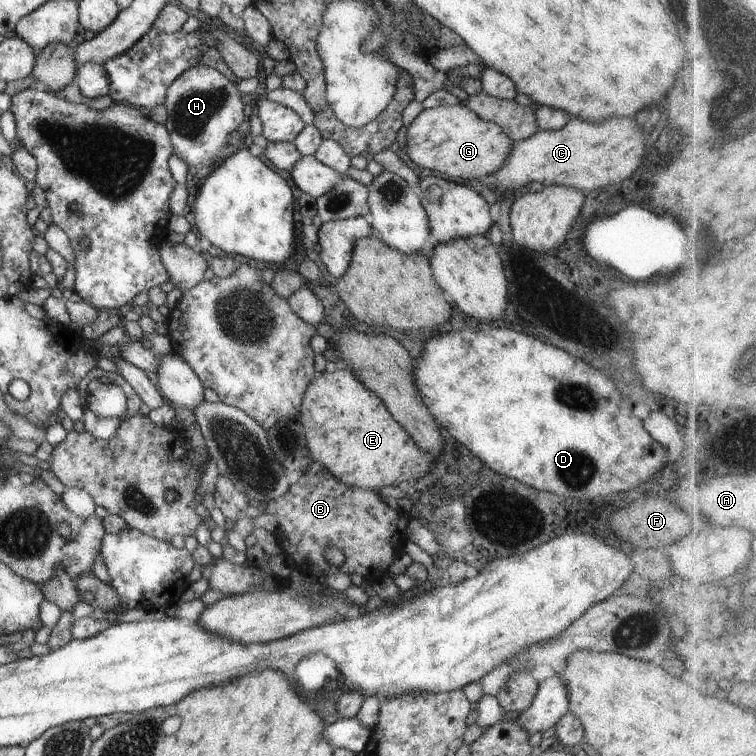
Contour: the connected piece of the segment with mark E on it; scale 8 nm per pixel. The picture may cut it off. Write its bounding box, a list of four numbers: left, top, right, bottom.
[298,366,434,493]

